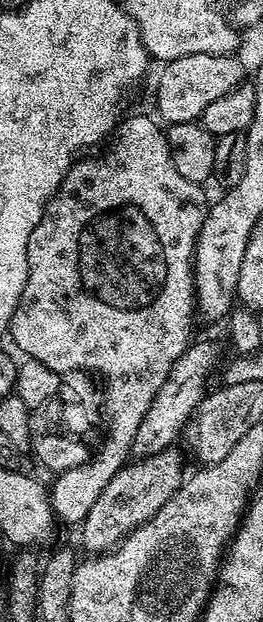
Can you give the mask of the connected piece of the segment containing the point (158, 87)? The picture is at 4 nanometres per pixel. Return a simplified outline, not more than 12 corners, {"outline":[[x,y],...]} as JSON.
{"outline":[[181,55],[155,85],[160,122],[198,122],[244,84],[238,56]]}

